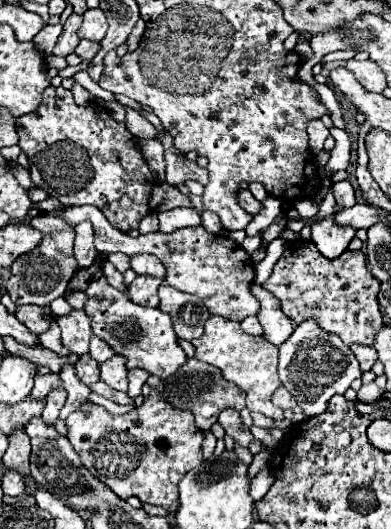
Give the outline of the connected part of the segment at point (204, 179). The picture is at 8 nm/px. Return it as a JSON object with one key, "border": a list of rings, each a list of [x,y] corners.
{"border":[[[165,132],[157,136],[164,147],[165,158],[165,182],[171,186],[178,186],[187,180],[195,180],[205,186],[209,181],[206,168],[201,168],[197,162],[187,160],[183,154],[179,154],[173,146],[173,138]]]}

